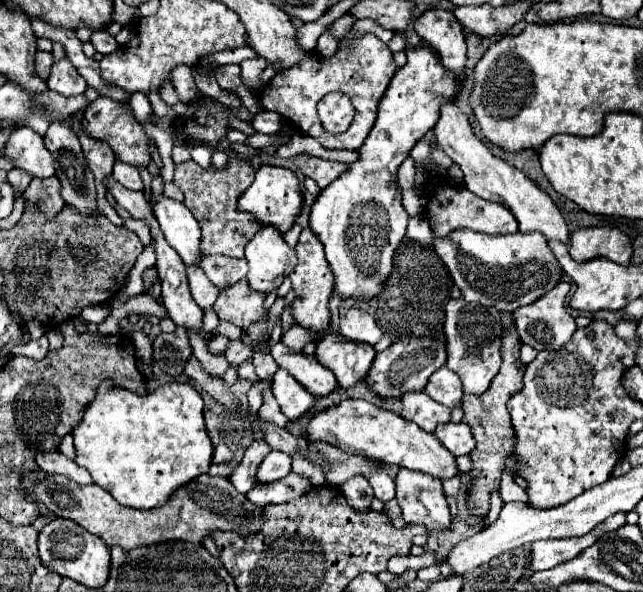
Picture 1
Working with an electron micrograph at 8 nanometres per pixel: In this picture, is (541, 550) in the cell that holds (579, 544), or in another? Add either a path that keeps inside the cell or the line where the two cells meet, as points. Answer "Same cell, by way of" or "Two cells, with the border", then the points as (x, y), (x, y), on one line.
Same cell, by way of (560, 546)

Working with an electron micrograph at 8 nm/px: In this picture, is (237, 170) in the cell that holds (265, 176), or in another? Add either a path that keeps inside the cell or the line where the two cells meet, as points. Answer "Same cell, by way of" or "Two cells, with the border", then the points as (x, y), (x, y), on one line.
Two cells, with the border (256, 171), (254, 182), (240, 195), (237, 208), (241, 212), (253, 215), (254, 219), (261, 226)

